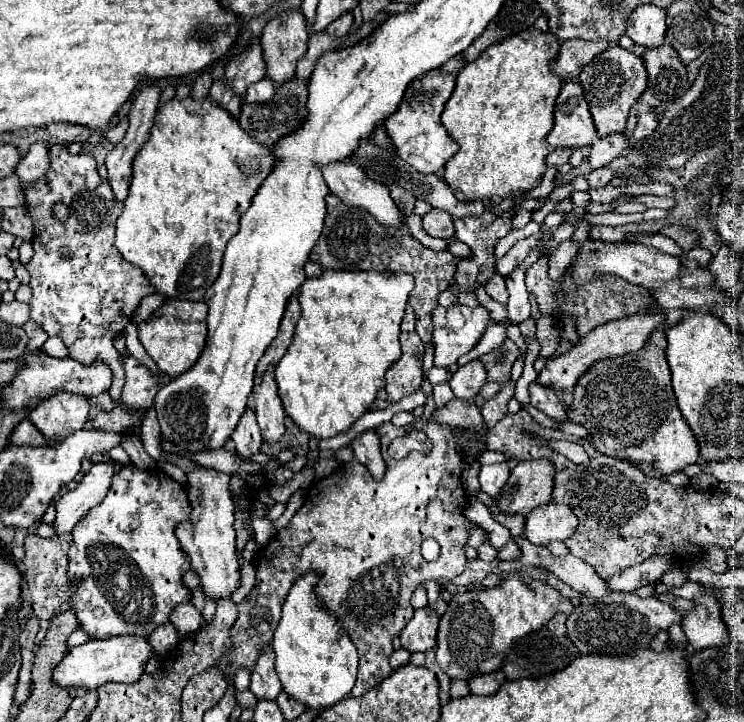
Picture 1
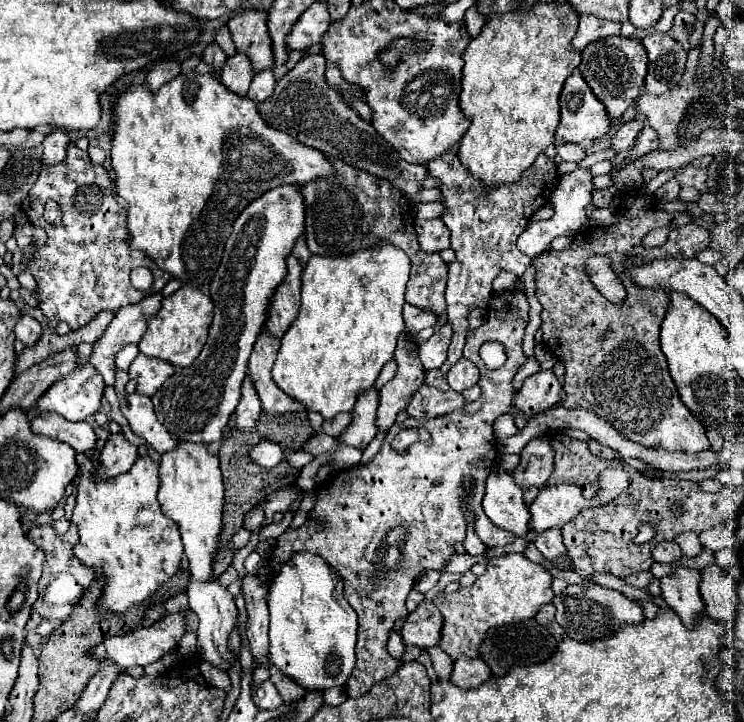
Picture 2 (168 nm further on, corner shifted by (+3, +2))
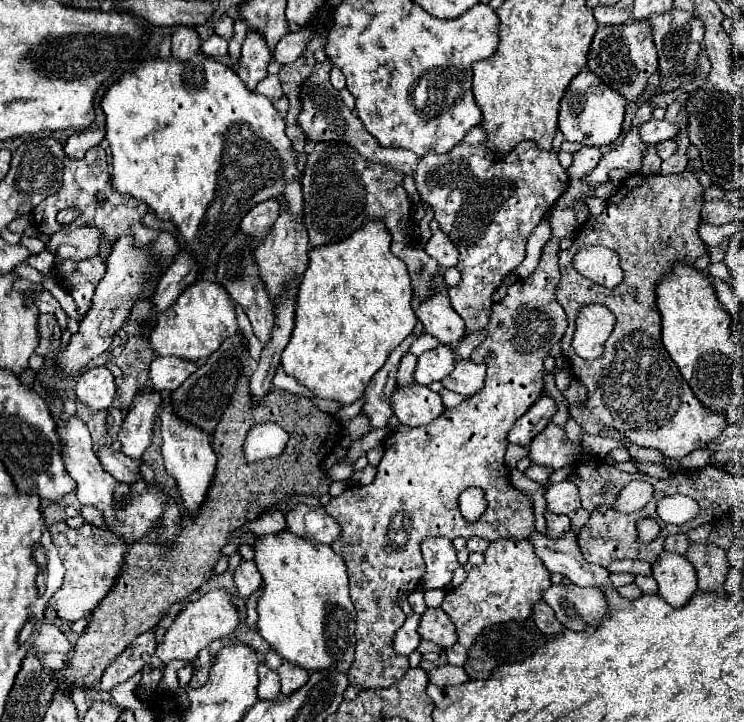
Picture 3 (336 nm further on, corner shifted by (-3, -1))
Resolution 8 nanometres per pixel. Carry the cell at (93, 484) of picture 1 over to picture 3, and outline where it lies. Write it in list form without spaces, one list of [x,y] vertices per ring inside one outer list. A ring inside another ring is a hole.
[[[146,392],[138,394],[134,398],[134,406],[128,412],[120,432],[118,440],[122,444],[122,452],[134,460],[140,460],[144,450],[152,442],[152,426],[154,426],[154,414],[158,412],[162,398],[158,392]]]

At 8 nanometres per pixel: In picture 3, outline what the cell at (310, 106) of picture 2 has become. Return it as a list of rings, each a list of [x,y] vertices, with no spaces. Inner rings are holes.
[[[330,60],[316,62],[312,74],[306,78],[304,86],[300,88],[302,112],[298,116],[298,126],[302,126],[306,140],[310,140],[310,142],[344,142],[344,144],[350,144],[364,160],[368,160],[372,164],[384,164],[394,172],[402,172],[404,176],[414,174],[420,158],[404,148],[382,148],[376,142],[376,138],[372,138],[372,134],[368,134],[364,130],[364,124],[360,122],[360,118],[354,116],[354,112],[350,112],[342,104],[340,96],[336,96],[336,90],[330,84],[330,70],[332,70]]]

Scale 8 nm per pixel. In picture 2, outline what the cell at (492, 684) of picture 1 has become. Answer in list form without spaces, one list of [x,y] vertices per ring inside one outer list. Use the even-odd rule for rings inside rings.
[[[456,659],[454,667],[452,667],[452,675],[450,681],[462,689],[474,689],[480,687],[484,681],[490,679],[490,669],[486,667],[486,663],[482,663],[482,659]]]

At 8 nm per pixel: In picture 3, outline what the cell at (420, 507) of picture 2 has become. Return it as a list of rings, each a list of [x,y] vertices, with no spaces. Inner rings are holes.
[[[548,240],[546,246],[544,246],[544,250],[542,250],[542,258],[540,258],[540,264],[536,266],[536,270],[534,270],[528,278],[524,278],[524,282],[512,284],[512,286],[508,288],[508,294],[506,294],[500,302],[496,302],[496,304],[492,306],[490,324],[486,326],[488,336],[486,336],[486,340],[484,340],[484,342],[472,352],[472,356],[470,356],[472,362],[484,362],[484,364],[486,364],[486,382],[484,382],[484,388],[482,388],[480,392],[476,392],[474,396],[466,398],[466,400],[464,400],[462,404],[458,404],[456,408],[444,410],[444,414],[440,414],[440,418],[436,418],[436,422],[430,422],[430,424],[420,426],[420,428],[398,426],[398,428],[386,438],[386,442],[384,442],[384,458],[382,458],[382,462],[378,464],[378,472],[376,472],[374,482],[368,484],[368,486],[352,486],[352,488],[348,488],[344,494],[332,498],[332,500],[326,504],[326,512],[328,512],[330,516],[342,518],[342,538],[340,538],[338,542],[332,544],[332,550],[334,550],[336,554],[340,554],[340,556],[344,558],[344,562],[346,562],[346,568],[348,568],[348,574],[350,574],[350,598],[352,598],[356,610],[358,610],[358,624],[356,624],[356,638],[358,638],[358,642],[356,642],[356,660],[354,660],[354,664],[352,664],[352,668],[350,668],[350,672],[348,672],[350,686],[360,686],[362,690],[366,690],[366,688],[388,688],[388,686],[396,684],[396,682],[406,674],[406,670],[410,668],[408,658],[398,656],[398,654],[394,652],[394,648],[392,648],[392,638],[394,638],[394,632],[396,632],[396,630],[404,624],[404,620],[406,620],[406,614],[404,614],[402,608],[398,606],[398,598],[412,594],[412,592],[418,588],[418,582],[420,582],[422,576],[424,576],[424,558],[422,558],[422,552],[420,552],[420,542],[422,542],[424,538],[428,538],[428,536],[448,536],[448,538],[458,538],[458,536],[462,536],[462,538],[472,538],[472,536],[480,536],[480,538],[484,538],[484,540],[488,540],[488,542],[500,540],[500,538],[524,540],[524,538],[528,538],[528,534],[530,534],[532,528],[534,528],[534,512],[532,512],[532,504],[530,504],[528,496],[524,496],[520,490],[516,490],[516,488],[510,484],[510,480],[508,480],[508,468],[504,470],[504,450],[506,450],[506,444],[508,444],[506,436],[508,436],[512,424],[514,424],[514,422],[528,410],[528,406],[532,406],[532,404],[538,400],[538,396],[544,392],[544,380],[542,380],[542,372],[544,372],[542,362],[544,362],[544,356],[550,352],[552,344],[556,344],[556,342],[562,338],[562,334],[564,334],[564,330],[566,330],[566,314],[564,314],[562,306],[556,302],[556,298],[554,298],[554,288],[556,288],[556,284],[558,284],[558,280],[560,280],[560,272],[558,272],[558,266],[556,266],[556,262],[558,262],[558,252],[560,252],[558,240]],[[488,352],[494,352],[496,356],[494,356],[494,358],[488,358],[488,356],[486,356]],[[470,486],[480,486],[480,488],[484,488],[486,500],[488,500],[488,508],[486,508],[484,516],[482,516],[476,524],[466,522],[466,520],[460,516],[460,510],[458,510],[458,496],[460,496],[466,488],[470,488]]]

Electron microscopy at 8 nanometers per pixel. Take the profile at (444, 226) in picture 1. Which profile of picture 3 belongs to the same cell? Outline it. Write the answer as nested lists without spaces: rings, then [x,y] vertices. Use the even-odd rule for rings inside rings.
[[[436,230],[430,240],[426,242],[424,246],[426,254],[430,254],[434,260],[438,260],[440,266],[444,268],[450,268],[450,266],[456,266],[458,262],[458,250],[452,246],[448,234],[444,234],[442,230]]]

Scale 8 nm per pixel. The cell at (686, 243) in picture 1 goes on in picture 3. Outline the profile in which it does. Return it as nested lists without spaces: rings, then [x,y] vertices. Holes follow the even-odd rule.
[[[690,170],[668,176],[628,176],[608,200],[608,208],[582,224],[572,246],[562,250],[558,260],[562,276],[556,286],[556,300],[568,316],[568,328],[560,344],[564,356],[570,360],[572,374],[588,390],[584,402],[570,404],[570,416],[588,434],[598,434],[602,428],[614,428],[626,434],[634,444],[656,448],[674,460],[682,460],[698,448],[708,448],[726,428],[724,416],[698,402],[666,352],[660,338],[662,322],[656,304],[658,280],[666,278],[676,264],[682,262],[690,266],[708,252],[698,236],[703,203],[702,186]],[[590,244],[608,246],[620,256],[624,282],[614,290],[594,284],[572,266],[580,246]],[[588,304],[602,304],[616,318],[614,330],[604,344],[604,354],[598,360],[584,360],[570,348],[576,314]]]

